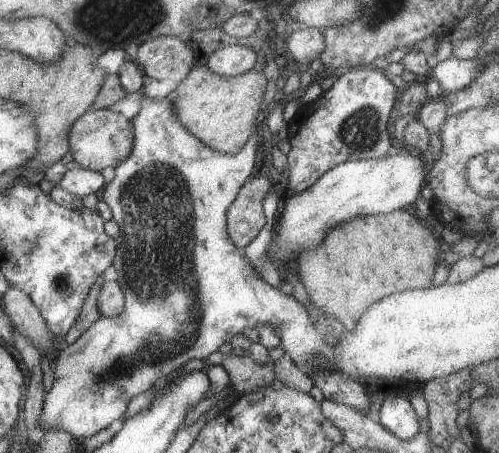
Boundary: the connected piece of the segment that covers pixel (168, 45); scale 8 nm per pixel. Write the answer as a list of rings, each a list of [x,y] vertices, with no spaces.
[[[166,35],[150,39],[138,45],[138,51],[136,52],[138,66],[144,76],[150,77],[151,80],[170,79],[180,83],[188,76],[188,73],[192,70],[192,67],[196,66],[198,61],[193,50],[182,42],[181,36],[171,37]]]

